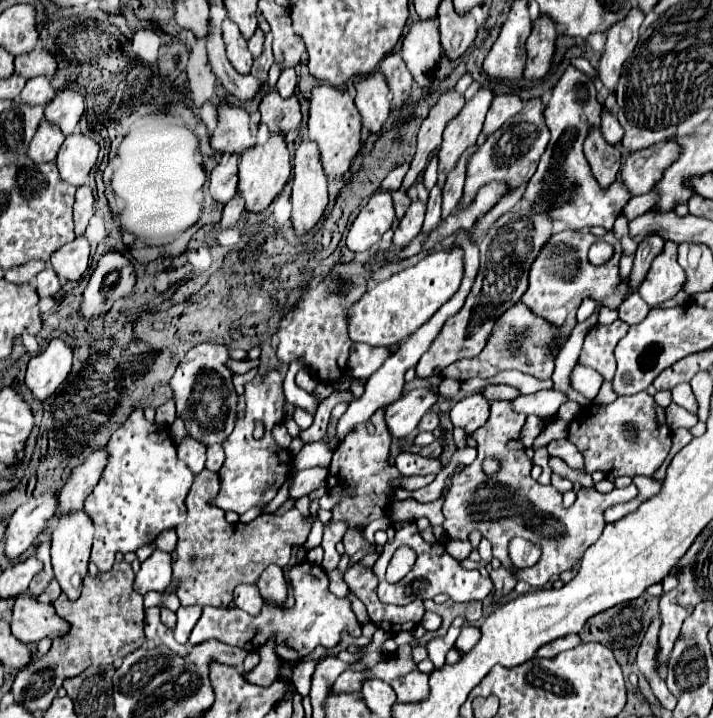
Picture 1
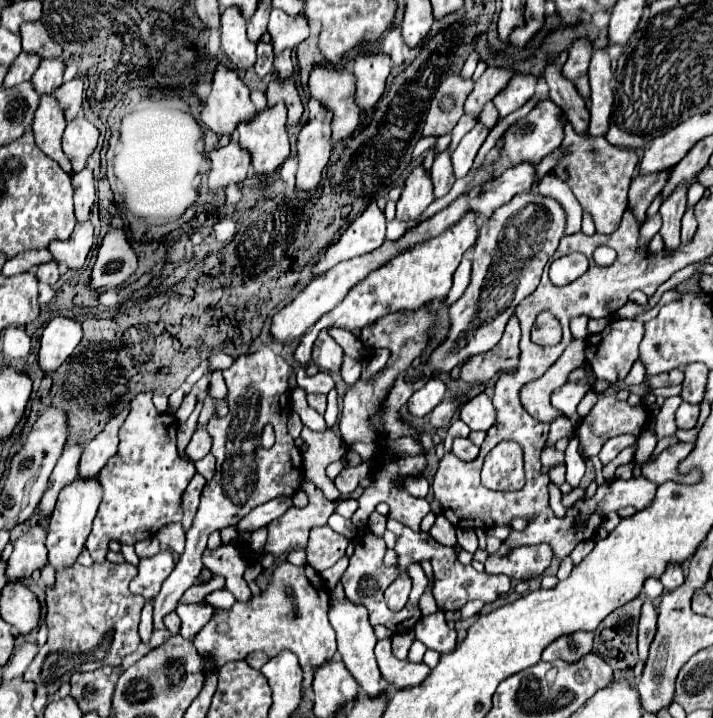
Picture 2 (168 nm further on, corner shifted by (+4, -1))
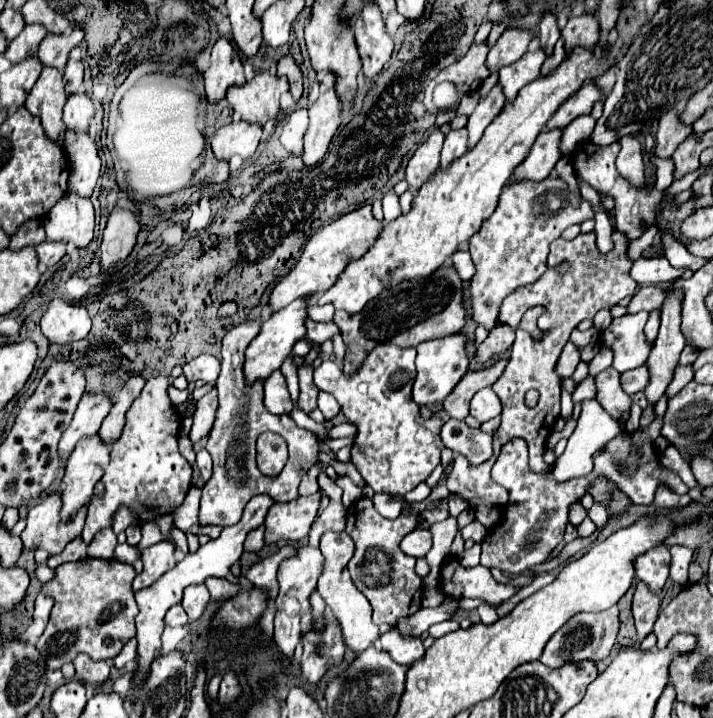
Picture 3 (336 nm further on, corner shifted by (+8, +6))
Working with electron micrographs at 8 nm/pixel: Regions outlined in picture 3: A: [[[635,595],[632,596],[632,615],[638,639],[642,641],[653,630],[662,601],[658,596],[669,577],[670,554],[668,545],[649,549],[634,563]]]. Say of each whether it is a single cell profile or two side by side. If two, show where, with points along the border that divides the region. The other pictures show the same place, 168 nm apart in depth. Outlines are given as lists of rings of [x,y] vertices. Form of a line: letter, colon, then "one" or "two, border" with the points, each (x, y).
A: two, border (636, 580), (639, 579), (657, 594)

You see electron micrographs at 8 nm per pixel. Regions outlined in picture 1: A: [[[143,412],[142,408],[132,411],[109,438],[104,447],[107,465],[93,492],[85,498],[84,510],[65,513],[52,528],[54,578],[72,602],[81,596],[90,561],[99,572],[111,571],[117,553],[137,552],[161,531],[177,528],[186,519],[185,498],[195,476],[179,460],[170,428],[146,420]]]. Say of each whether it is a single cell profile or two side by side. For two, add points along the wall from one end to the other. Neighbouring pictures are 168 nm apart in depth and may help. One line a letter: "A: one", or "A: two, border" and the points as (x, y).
A: two, border (84, 509), (93, 523), (93, 535), (89, 551), (90, 560)

